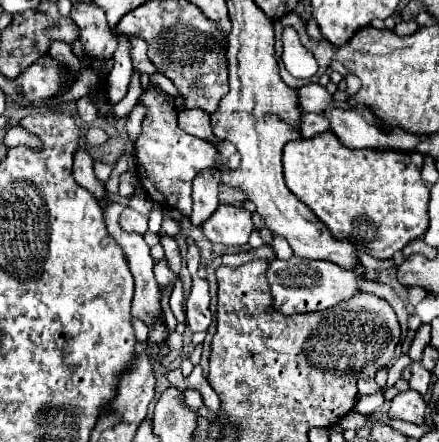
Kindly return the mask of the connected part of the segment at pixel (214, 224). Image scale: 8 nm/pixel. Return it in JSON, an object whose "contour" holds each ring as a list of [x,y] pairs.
{"contour":[[[219,204],[219,208],[201,224],[201,230],[211,242],[221,242],[229,246],[243,246],[253,232],[251,212],[245,208],[235,208],[231,204]]]}

